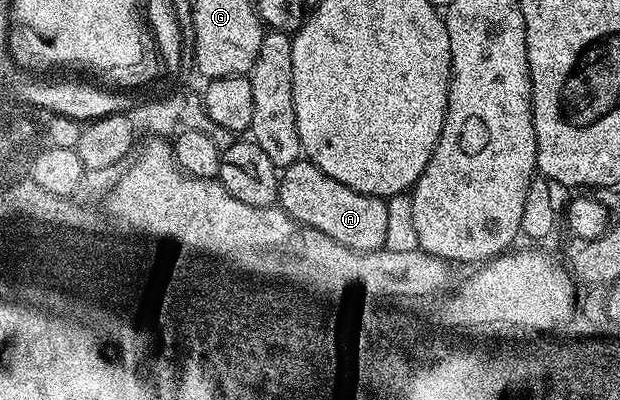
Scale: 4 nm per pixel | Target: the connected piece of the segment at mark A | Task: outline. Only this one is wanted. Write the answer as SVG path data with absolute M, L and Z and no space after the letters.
M307 158L297 160L280 173L277 181L277 204L288 216L295 218L300 224L306 224L327 234L327 238L335 238L335 242L339 242L351 250L380 252L385 247L387 238L386 201L379 196L368 196L359 190L351 190L351 186L343 186L343 182L335 182L335 178L323 174L323 170L319 170L319 166L315 166Z

